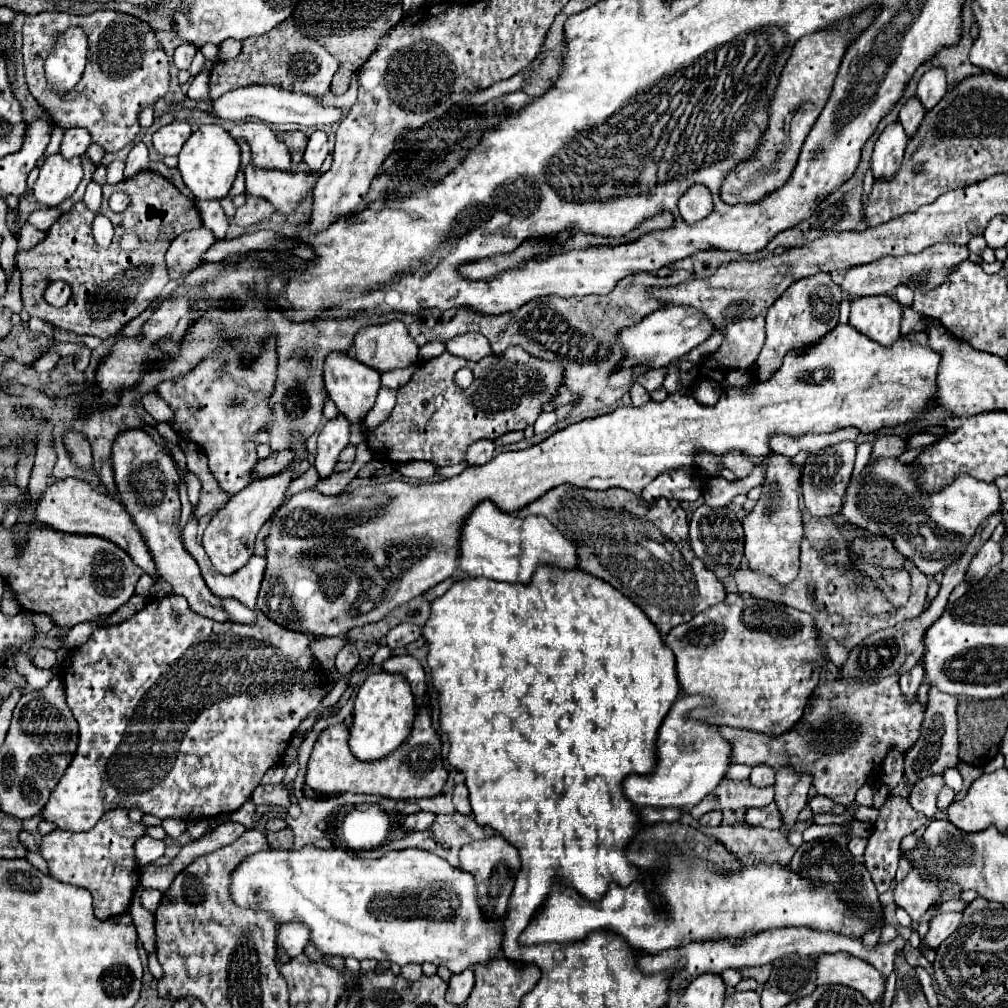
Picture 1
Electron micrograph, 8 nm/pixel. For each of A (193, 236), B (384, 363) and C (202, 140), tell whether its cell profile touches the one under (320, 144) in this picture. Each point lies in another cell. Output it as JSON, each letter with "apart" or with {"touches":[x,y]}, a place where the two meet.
{"A":"apart","B":"apart","C":"apart"}

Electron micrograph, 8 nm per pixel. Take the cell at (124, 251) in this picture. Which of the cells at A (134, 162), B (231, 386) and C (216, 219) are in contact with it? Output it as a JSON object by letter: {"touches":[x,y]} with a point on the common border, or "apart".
{"A":{"touches":[137,173]},"B":"apart","C":{"touches":[198,212]}}

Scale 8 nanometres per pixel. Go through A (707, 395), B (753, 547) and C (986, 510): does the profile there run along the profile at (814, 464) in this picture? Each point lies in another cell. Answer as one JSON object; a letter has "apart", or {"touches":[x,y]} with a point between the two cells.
{"A":"apart","B":{"touches":[799,480]},"C":{"touches":[845,495]}}

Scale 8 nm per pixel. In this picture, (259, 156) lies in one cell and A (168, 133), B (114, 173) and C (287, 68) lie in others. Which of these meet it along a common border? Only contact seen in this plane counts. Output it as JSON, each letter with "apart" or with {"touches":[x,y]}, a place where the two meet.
{"A":"apart","B":"apart","C":"apart"}

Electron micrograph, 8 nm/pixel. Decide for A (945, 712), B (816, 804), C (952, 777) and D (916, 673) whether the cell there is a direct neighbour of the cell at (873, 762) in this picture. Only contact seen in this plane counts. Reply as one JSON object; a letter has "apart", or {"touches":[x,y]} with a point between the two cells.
{"A":{"touches":[919,731]},"B":{"touches":[828,797]},"C":"apart","D":{"touches":[903,694]}}

